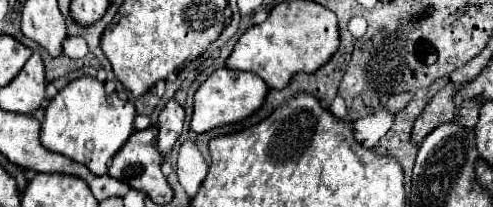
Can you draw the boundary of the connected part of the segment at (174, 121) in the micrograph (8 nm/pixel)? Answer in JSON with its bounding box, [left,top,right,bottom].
[157,100,185,156]

